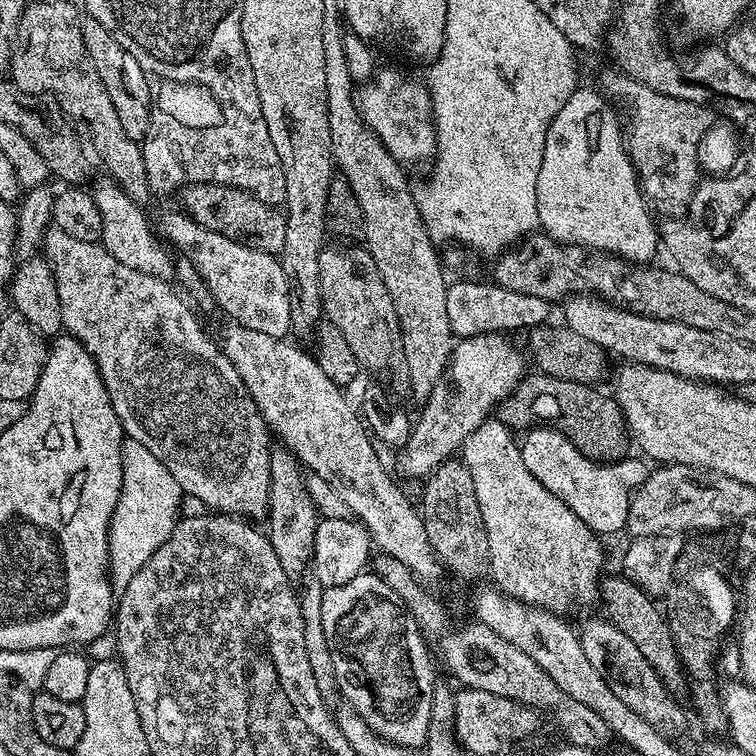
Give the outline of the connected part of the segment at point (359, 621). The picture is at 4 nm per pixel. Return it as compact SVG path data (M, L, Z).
M368 570L350 578L350 582L342 582L342 586L325 588L322 630L326 630L326 642L330 642L330 658L334 658L336 687L339 695L348 699L345 700L347 707L360 715L374 734L398 746L423 749L428 743L432 690L438 677L432 670L433 653L398 594L382 577Z

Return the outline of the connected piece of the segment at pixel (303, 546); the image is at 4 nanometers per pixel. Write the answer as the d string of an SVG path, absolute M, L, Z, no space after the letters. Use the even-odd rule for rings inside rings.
M284 446L273 447L270 456L270 498L267 520L266 532L282 570L289 579L299 579L297 577L301 572L304 570L306 572L311 565L320 515L309 496L303 467L294 454Z

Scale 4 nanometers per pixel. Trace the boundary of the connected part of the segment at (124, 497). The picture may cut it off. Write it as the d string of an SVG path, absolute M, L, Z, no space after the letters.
M125 439L122 446L122 490L108 527L108 579L112 582L113 593L124 592L126 586L130 586L134 574L138 574L138 570L142 570L142 566L146 566L146 562L150 562L152 555L160 549L162 542L170 538L181 516L182 493L174 474L170 474L170 470L166 470L166 466L162 466L162 462L142 446L142 442Z

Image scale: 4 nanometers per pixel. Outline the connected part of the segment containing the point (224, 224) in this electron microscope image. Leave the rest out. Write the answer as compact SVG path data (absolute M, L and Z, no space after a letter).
M189 184L182 195L183 211L192 216L196 224L201 224L206 230L214 230L214 234L222 234L222 238L230 238L250 250L271 256L276 256L282 246L286 246L287 215L279 207L260 201L244 189L218 184Z

